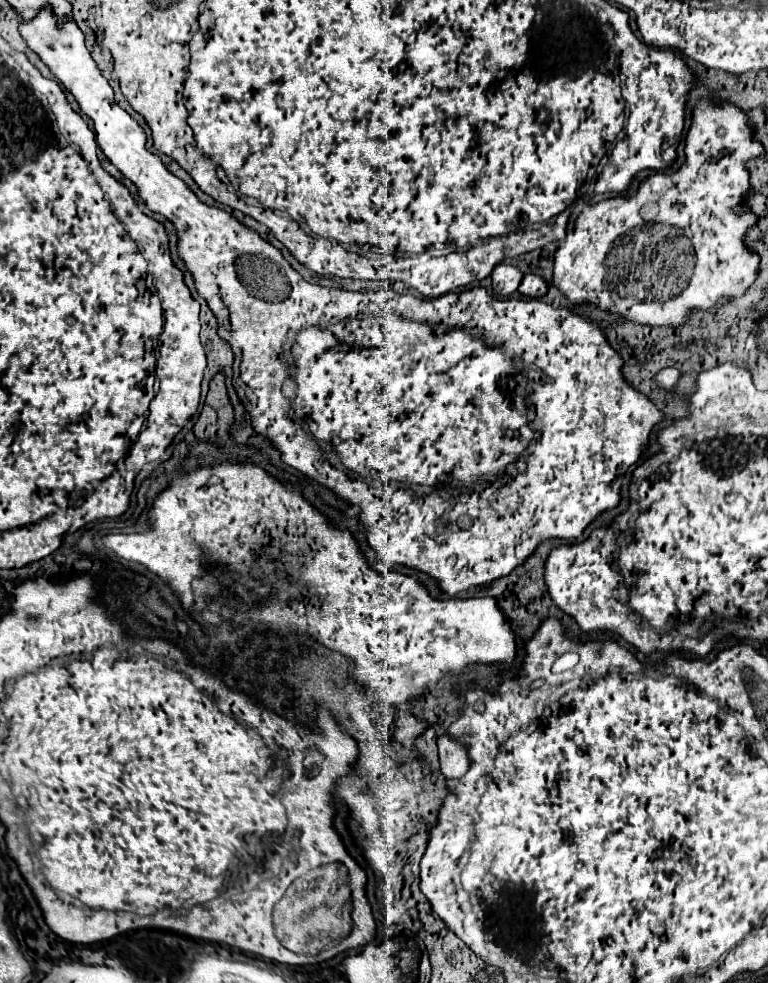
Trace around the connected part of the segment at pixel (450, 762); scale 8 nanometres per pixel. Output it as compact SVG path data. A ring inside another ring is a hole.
M444 734L438 738L438 750L440 750L440 770L446 778L462 778L468 772L470 756L468 746L464 742Z

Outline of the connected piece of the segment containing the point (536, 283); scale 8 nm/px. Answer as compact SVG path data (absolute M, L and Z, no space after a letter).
M524 274L522 284L518 286L518 292L522 296L528 296L528 298L540 298L540 296L546 294L546 290L548 290L546 282L540 276L534 276L534 274Z

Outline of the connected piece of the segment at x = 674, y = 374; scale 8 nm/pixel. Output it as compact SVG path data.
M664 368L660 370L656 376L654 376L654 382L660 390L666 390L666 392L674 392L678 380L680 380L680 370L678 368Z

